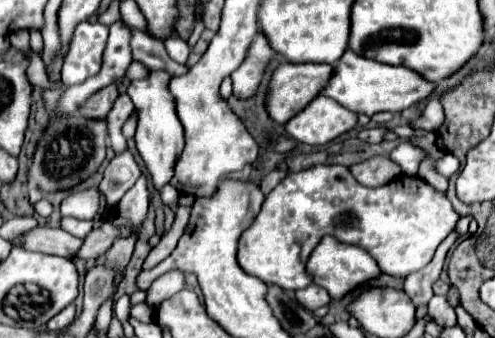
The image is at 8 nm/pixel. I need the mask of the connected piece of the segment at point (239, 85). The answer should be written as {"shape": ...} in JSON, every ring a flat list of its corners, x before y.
{"shape":[[258,30,254,42,248,48,248,54,240,68,232,74,234,82,234,96,240,100,248,100,258,92,258,86,262,82,264,70,270,64,270,60,276,56,272,46,268,44,268,38]]}

